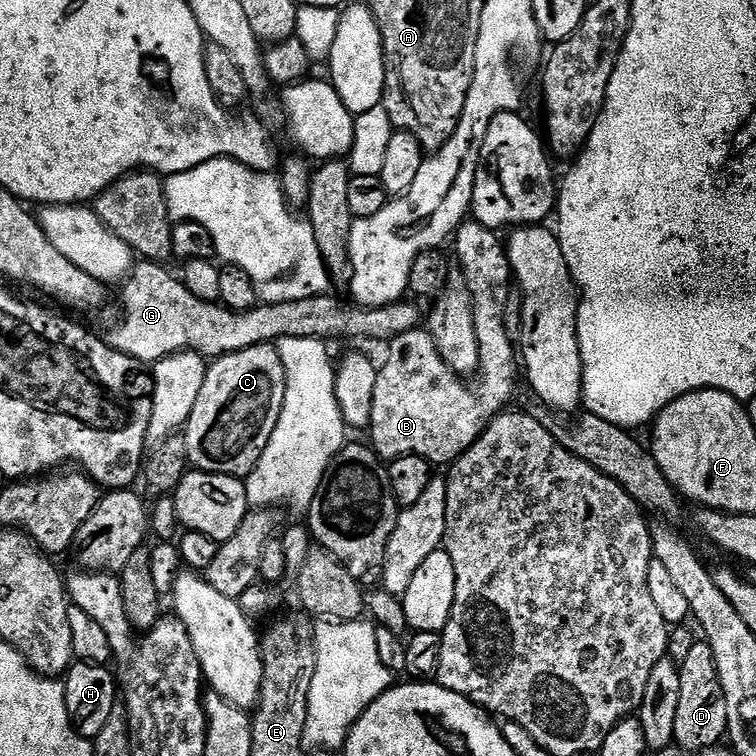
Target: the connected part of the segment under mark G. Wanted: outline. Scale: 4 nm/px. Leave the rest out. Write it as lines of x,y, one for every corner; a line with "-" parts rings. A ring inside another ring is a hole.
140,262
133,267
130,275
123,281
122,289
124,288
124,313
120,316
120,321
112,328
112,333
106,336
106,339
112,347
118,349
122,354
132,356
134,359
139,360
141,365
151,366
157,360
166,358
175,352
197,352
200,356
205,358
219,358
221,356
228,356
232,352
238,350
246,350
250,346
258,346
259,344
275,345
276,341
282,338
314,338
315,340
323,340
325,342
333,342
332,340
384,340
383,342
391,342
397,340
402,334
413,332
415,328
421,327
422,312
415,308
414,305
408,304
409,302
401,302
399,304
387,304
381,308
366,308
363,306
352,306
356,308
340,308
332,294
325,294
322,296
315,296
306,300
299,300
298,302
288,302
282,304
265,304
261,303
259,306
251,308
249,312
232,312
228,308
221,306
219,303
207,304
198,298
194,298
194,294
190,294
190,290
186,290
183,279
171,276
167,272
167,267
161,266
156,262

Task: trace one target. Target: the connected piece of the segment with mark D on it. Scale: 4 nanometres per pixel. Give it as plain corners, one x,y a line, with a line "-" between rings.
696,642
686,662
679,666
682,678
682,690
678,694
678,718
674,718
674,744
678,749
685,748
688,752
703,753
709,748
717,747
725,739
728,723
726,722
726,698
722,694
722,682
718,682
718,670
714,666
714,654
710,646
703,642

